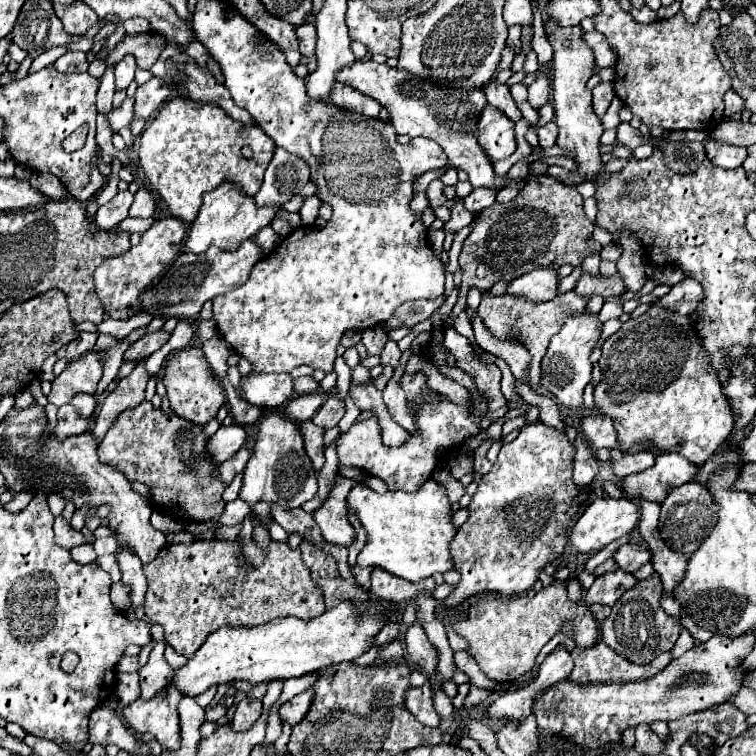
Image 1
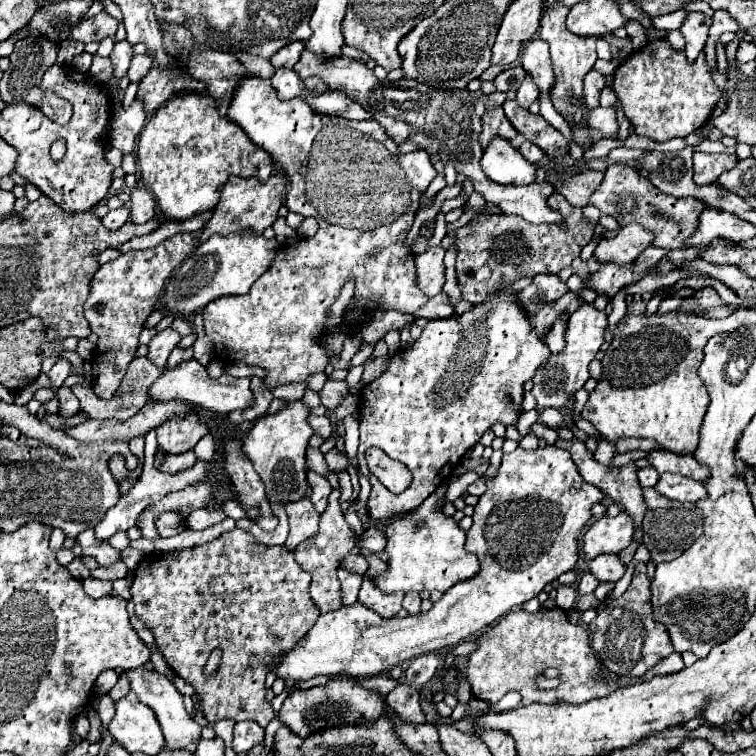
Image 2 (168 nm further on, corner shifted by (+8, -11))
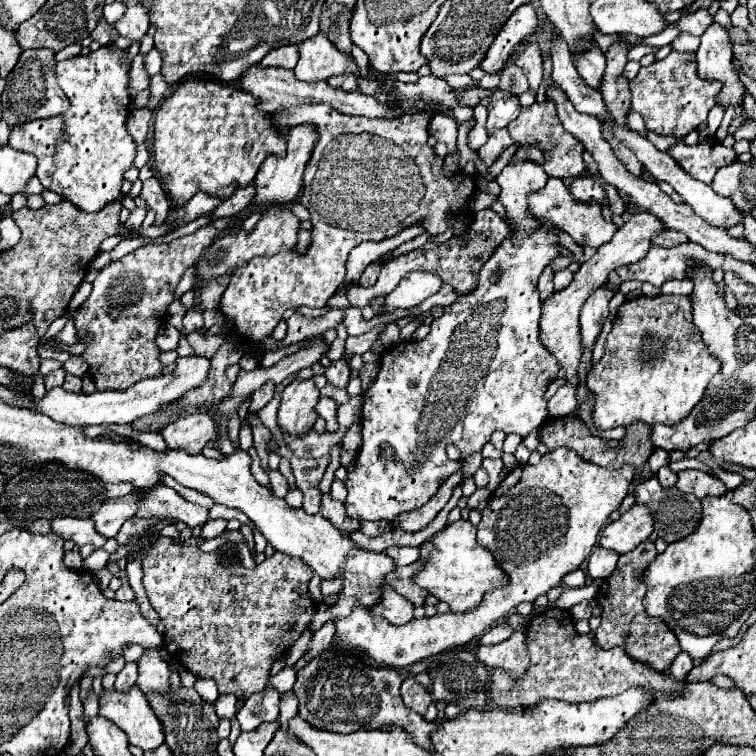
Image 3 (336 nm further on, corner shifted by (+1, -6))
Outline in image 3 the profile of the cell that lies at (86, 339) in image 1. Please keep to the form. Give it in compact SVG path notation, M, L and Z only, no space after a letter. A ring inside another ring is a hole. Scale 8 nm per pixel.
M59 368L59 370L53 370L45 376L45 388L53 388L53 386L63 386L63 380L65 380L65 370Z

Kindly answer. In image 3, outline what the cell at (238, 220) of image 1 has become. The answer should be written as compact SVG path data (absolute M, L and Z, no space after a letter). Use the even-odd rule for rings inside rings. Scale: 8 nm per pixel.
M299 124L289 130L289 136L291 136L291 144L287 148L287 156L271 154L257 172L257 178L253 180L257 188L257 196L255 196L257 204L289 204L291 200L295 200L295 196L303 186L303 170L317 144L317 130L313 124Z

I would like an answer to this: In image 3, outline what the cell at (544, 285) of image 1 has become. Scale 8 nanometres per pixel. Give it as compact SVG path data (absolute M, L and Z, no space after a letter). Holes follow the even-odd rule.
M559 270L555 274L555 290L565 290L573 280L573 272L571 270Z

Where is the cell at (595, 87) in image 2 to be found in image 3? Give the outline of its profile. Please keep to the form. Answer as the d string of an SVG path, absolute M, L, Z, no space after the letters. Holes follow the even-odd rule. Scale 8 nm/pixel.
M595 44L595 46L589 46L583 54L575 54L573 64L581 74L581 78L589 86L597 88L597 82L601 82L601 74L605 72L605 56L599 50L599 46Z

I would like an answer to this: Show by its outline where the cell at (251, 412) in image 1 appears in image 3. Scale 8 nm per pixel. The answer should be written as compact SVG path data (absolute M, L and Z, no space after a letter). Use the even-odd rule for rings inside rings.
M267 382L265 386L261 386L261 388L251 396L251 406L249 406L249 410L251 410L251 412L259 412L259 410L273 398L273 390L275 390L275 384L273 384L273 382Z

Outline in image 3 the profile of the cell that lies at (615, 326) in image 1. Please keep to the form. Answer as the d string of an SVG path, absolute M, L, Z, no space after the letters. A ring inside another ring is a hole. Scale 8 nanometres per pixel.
M665 230L659 236L655 236L655 240L653 240L653 244L661 246L661 248L673 248L673 246L685 244L685 242L689 242L689 238L685 238L685 234L681 234L681 232L673 232L673 230Z

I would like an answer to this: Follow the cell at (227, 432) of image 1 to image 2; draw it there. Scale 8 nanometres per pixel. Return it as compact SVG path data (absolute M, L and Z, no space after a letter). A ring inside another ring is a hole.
M152 429L145 435L142 475L140 475L136 487L132 487L130 493L122 495L120 501L118 501L118 505L114 505L114 507L106 513L106 517L94 527L94 533L96 533L98 539L108 539L108 537L112 537L112 535L118 533L118 531L128 531L130 527L136 525L138 515L142 513L144 507L148 507L148 505L152 505L152 503L164 499L168 493L182 491L182 489L186 489L188 485L192 485L192 483L196 483L196 481L202 481L202 479L208 475L210 467L212 467L212 461L202 461L202 459L198 459L198 461L194 463L194 467L190 467L190 469L184 469L184 471L178 471L178 473L162 473L162 471L158 471L158 469L154 467L154 457L157 450L156 430Z

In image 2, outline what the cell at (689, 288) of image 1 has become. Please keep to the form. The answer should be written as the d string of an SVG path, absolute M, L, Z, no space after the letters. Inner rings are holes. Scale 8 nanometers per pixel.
M704 287L700 291L694 291L694 295L684 297L680 301L680 311L690 313L690 315L702 315L702 317L712 317L712 319L720 319L720 317L728 317L734 309L730 305L720 303L720 295L712 289L712 287Z

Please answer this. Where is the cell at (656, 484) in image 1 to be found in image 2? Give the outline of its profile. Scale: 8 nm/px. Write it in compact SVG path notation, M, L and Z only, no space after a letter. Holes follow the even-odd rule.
M664 473L660 475L656 487L654 487L660 495L674 499L674 501L696 501L706 497L706 489L702 487L700 481L694 481L690 477L684 475L676 475L676 473Z

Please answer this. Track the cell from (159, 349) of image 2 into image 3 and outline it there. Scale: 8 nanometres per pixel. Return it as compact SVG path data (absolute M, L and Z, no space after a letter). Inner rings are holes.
M191 308L185 318L183 318L183 326L185 326L185 332L193 332L193 330L201 330L203 328L203 314L199 308Z

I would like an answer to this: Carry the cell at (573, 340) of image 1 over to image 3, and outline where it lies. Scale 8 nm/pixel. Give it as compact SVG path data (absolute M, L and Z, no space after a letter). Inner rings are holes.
M603 284L601 288L593 290L589 294L589 298L585 300L583 308L581 308L581 338L583 338L583 348L591 348L603 328L603 320L609 316L609 300L613 296L613 290L607 288L607 284Z

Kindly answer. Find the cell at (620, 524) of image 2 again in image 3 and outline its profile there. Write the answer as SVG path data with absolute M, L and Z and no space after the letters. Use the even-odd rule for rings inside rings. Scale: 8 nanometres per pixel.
M635 504L625 512L619 520L605 526L599 536L599 546L615 550L617 554L625 554L643 540L647 540L653 532L653 516L647 506Z

